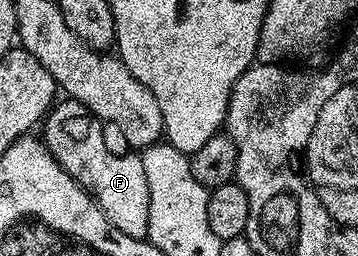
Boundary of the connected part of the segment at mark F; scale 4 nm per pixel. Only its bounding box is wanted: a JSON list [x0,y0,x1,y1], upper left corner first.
[41,98,149,240]

